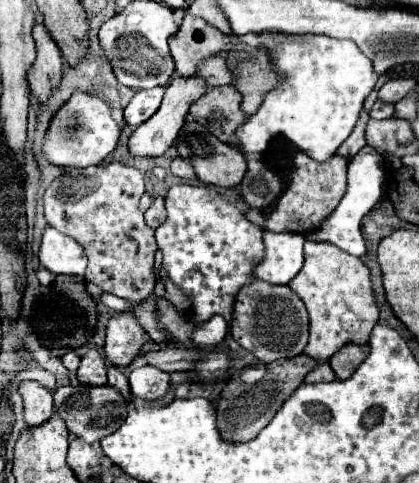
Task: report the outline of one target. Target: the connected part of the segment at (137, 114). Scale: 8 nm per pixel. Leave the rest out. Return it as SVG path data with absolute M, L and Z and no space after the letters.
M165 87L135 91L133 99L125 107L125 121L129 121L129 125L133 125L133 127L147 121L159 109L163 93L165 93Z

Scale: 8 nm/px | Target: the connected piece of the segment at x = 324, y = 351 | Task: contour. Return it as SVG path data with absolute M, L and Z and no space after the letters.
M305 241L305 263L289 287L299 295L309 313L309 343L305 353L313 359L329 359L349 343L363 345L379 321L379 309L371 287L369 267L331 243Z

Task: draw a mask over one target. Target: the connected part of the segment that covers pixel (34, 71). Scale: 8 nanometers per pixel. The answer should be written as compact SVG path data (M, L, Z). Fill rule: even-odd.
M35 21L33 39L37 45L35 63L29 69L29 87L39 103L45 103L47 95L51 95L51 87L61 79L61 51L53 37L49 35L47 27L41 21Z

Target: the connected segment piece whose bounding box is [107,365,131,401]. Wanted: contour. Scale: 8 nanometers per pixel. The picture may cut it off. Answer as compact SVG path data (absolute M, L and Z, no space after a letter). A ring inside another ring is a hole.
M107 365L107 383L111 383L117 391L123 393L123 397L125 397L127 401L131 401L129 381L127 381L125 373L123 373L119 367L115 367L115 365Z

